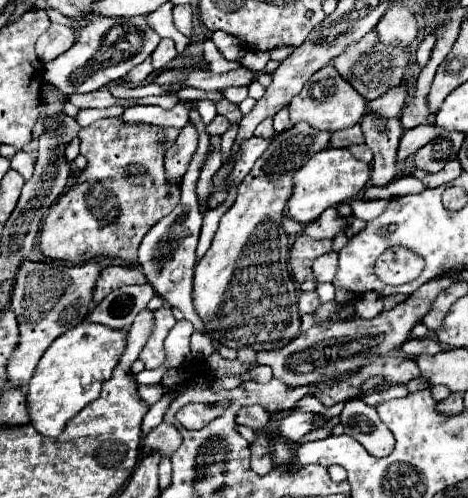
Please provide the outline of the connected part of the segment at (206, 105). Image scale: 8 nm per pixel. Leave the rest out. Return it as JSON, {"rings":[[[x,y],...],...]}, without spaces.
{"rings":[[[200,100],[200,102],[198,102],[198,112],[200,112],[202,122],[204,122],[206,126],[216,118],[216,108],[214,108],[214,104],[212,104],[210,100]]]}

